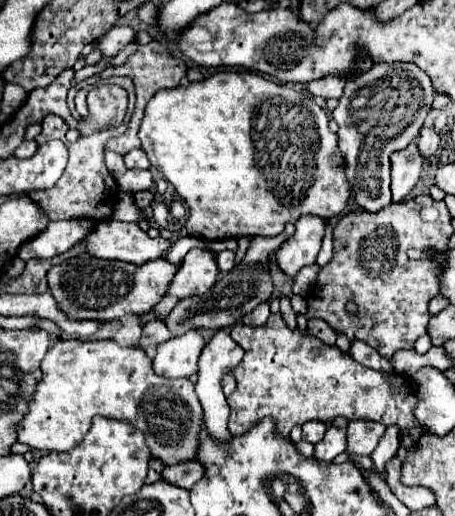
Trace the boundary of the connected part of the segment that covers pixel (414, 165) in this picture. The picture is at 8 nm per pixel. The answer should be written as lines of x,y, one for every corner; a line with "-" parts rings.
409,145
403,151
397,151
389,157
391,161
391,193
393,201
403,201
409,191
419,181
419,173
423,167
423,157
417,145

